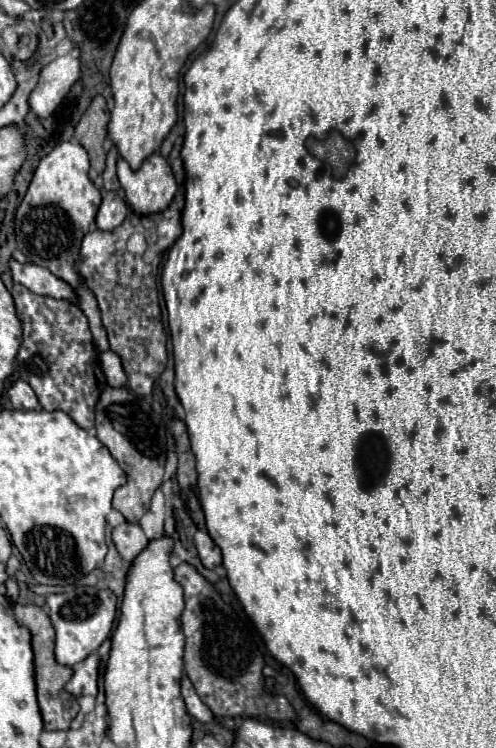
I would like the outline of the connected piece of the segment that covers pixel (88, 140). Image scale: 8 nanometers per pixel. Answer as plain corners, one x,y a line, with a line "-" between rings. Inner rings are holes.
97,95
93,99
93,103
89,105
89,109
85,111
85,115
81,117
81,121
77,123
77,127
75,127
75,139
89,153
93,177
101,175
103,169
105,169
103,143
107,139
107,123
109,123
107,103
101,95

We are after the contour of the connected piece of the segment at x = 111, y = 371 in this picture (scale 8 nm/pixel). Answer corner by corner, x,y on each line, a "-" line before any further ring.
103,351
101,353
101,367
103,367
107,383
111,387
123,387
125,385
127,377
125,377
125,371
123,371
119,355
115,355
113,351

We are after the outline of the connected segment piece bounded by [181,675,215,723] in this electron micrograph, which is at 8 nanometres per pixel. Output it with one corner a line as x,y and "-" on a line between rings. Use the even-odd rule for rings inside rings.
183,675
183,679
181,679
181,695
183,695
185,705
187,705
187,711
189,711
189,715
191,715
193,719
197,719
199,723
211,723
211,721
213,721
215,715
213,715
211,709
199,699
199,695
195,693
195,689
193,689
193,685
191,685
191,681
189,681
187,675

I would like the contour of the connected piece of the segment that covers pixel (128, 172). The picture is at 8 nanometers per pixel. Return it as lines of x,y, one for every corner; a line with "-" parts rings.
151,153
137,171
129,167
125,159
117,161
117,177
125,189
129,207
137,215
157,213
167,209
173,195
177,193
177,181
165,157

